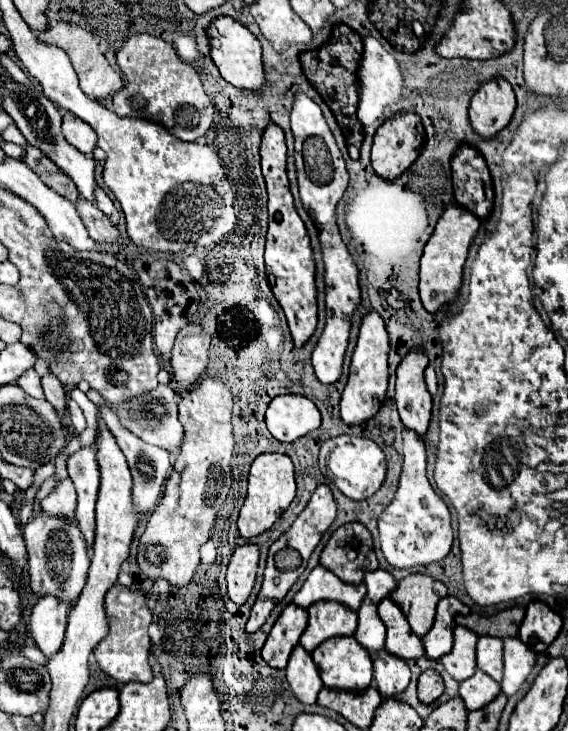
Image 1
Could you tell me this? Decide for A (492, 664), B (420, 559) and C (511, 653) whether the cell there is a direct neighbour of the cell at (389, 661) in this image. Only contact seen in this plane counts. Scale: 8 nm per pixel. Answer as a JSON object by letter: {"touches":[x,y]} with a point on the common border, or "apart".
{"A":"apart","B":"apart","C":"apart"}

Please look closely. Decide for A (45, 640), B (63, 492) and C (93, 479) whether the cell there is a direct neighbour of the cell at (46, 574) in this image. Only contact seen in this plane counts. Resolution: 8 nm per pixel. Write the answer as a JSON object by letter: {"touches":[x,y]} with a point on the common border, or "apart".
{"A":{"touches":[57,596]},"B":{"touches":[55,515]},"C":{"touches":[82,533]}}

